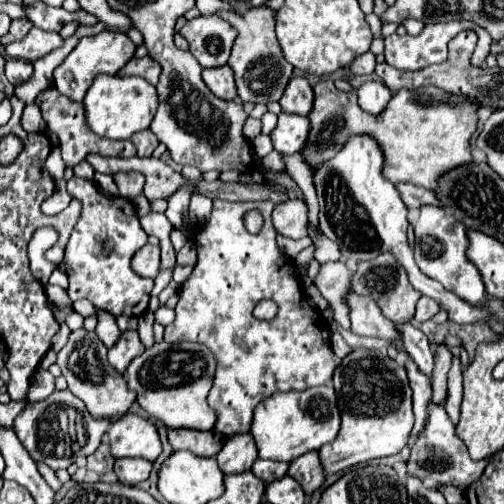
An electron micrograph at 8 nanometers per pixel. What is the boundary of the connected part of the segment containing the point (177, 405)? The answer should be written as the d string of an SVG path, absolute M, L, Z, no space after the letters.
M155 343L151 349L145 349L141 357L133 359L133 363L127 369L127 383L137 393L137 403L155 419L163 421L167 427L187 427L187 429L213 429L217 415L207 403L209 389L213 387L213 375L217 369L215 355L209 351L209 347L201 343Z

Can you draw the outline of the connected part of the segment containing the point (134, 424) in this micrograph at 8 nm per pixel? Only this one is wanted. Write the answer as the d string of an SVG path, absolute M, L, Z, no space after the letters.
M125 413L119 421L109 427L111 455L113 457L143 457L153 461L161 455L161 439L155 423L149 419Z

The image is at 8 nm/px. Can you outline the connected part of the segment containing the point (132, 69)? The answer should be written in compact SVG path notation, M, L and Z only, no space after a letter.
M133 57L117 75L139 75L139 77L145 77L151 85L157 85L161 75L161 65L151 57L143 57L143 59Z

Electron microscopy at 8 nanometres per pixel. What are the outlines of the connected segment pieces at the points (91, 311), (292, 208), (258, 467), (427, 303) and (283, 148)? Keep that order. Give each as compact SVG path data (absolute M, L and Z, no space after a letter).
M75 301L73 303L73 309L75 309L75 313L79 313L81 317L97 317L97 311L95 311L95 307L89 303L89 301Z
M287 199L273 209L273 227L279 235L301 239L307 235L307 205L299 199Z
M257 459L253 463L253 473L263 479L265 483L271 483L275 479L281 479L289 469L289 463L281 463L281 461L271 461L271 459Z
M421 297L419 301L417 301L417 311L415 311L415 321L419 321L419 323L423 323L423 321L427 321L427 319L431 319L435 313L439 311L439 305L433 301L433 299L429 299L429 297Z
M281 113L279 115L279 123L277 123L275 131L271 133L273 147L281 155L291 155L291 153L303 151L305 139L309 135L309 127L311 127L309 117Z

